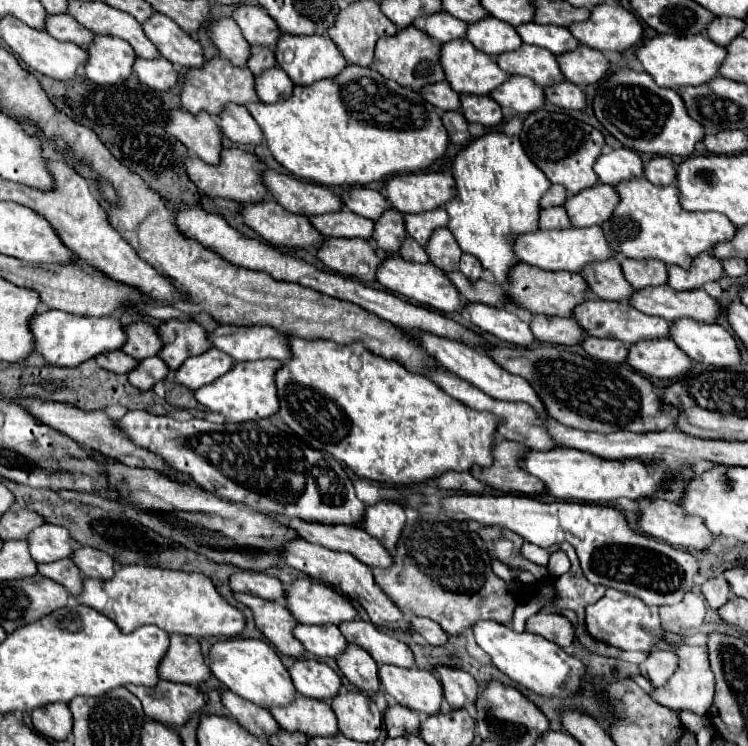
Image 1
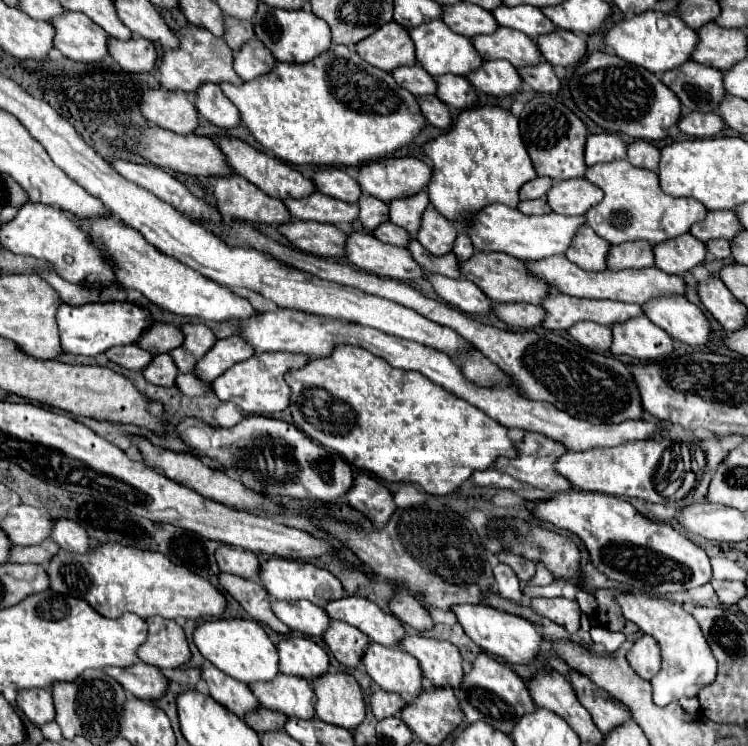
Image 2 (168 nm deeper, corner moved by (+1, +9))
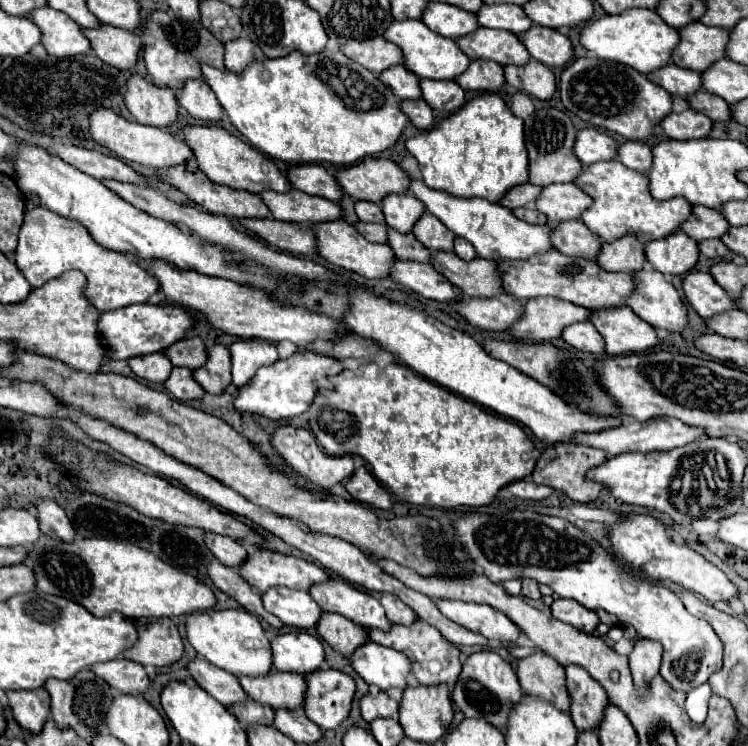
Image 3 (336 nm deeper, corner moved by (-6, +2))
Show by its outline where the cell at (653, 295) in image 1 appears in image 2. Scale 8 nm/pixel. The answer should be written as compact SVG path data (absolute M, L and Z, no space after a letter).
M565 255L561 257L547 257L545 261L525 261L527 271L545 281L551 289L557 289L565 295L571 297L589 297L589 299L613 299L613 301L623 301L623 303L647 303L649 299L661 297L661 295L671 295L671 293L683 293L685 285L683 279L677 275L667 275L657 267L649 269L623 269L623 271L601 271L601 273L591 273L585 271L577 265L573 265Z

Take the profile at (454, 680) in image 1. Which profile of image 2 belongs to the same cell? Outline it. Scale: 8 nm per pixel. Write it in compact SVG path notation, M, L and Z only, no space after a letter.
M405 635L399 647L419 661L423 677L435 687L459 687L463 679L463 665L461 653L453 643L423 635Z

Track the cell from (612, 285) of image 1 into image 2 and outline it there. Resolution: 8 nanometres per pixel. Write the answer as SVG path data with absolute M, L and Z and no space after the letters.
M581 225L581 229L577 229L577 237L573 239L573 245L565 251L565 257L569 261L573 261L575 265L579 265L581 269L587 269L587 271L603 271L603 269L607 269L607 265L605 265L607 251L609 251L609 243L605 239L601 239L589 225Z

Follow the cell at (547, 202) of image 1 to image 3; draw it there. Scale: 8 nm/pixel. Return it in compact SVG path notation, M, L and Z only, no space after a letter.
M520 184L520 186L512 188L512 190L500 200L500 204L506 206L506 208L510 208L510 210L514 210L514 208L518 208L518 206L528 206L530 202L534 204L534 202L538 200L540 192L542 192L542 188L536 188L534 184Z

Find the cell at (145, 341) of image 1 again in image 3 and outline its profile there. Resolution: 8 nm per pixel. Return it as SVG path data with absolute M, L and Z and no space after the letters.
M198 336L178 340L168 350L164 350L164 354L174 366L186 366L192 370L200 368L206 362L206 346Z

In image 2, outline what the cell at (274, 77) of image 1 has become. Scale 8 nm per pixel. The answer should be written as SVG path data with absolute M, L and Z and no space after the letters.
M257 39L247 41L235 55L233 55L233 69L243 81L251 81L253 77L259 77L261 73L267 73L273 69L275 57L271 51Z

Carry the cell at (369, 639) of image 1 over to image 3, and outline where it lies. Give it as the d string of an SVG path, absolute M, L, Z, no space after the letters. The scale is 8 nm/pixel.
M330 578L328 584L318 584L316 588L310 588L310 594L324 612L346 616L366 630L378 628L386 632L392 628L392 622L388 620L376 596L362 592L340 578Z

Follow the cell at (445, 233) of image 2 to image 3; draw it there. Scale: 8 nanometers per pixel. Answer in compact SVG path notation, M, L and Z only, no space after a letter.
M430 212L422 214L422 218L416 222L412 234L432 252L452 252L454 250L456 234L450 228L446 228Z

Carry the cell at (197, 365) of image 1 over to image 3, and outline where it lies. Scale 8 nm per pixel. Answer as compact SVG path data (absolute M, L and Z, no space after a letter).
M238 340L230 346L232 354L232 384L244 386L252 374L266 364L278 360L276 346L264 340Z

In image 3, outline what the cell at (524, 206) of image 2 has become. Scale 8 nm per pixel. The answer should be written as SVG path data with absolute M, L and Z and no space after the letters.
M514 208L512 210L520 220L526 220L526 222L530 222L530 224L546 224L548 222L548 218L540 212L540 210L536 210L536 208Z

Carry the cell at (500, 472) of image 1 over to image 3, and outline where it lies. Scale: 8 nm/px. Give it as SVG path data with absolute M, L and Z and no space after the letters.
M558 442L558 444L548 446L548 448L540 454L538 464L536 464L534 472L532 472L532 482L534 482L534 484L550 486L550 488L562 492L564 496L568 496L572 502L584 502L584 504L586 504L586 502L592 502L592 500L598 498L602 486L596 484L596 482L588 482L588 480L584 478L584 474L586 474L590 468L602 464L604 460L606 460L606 454L600 452L600 450L596 450L596 448L576 446L576 444L572 444L572 442L568 442L568 444Z

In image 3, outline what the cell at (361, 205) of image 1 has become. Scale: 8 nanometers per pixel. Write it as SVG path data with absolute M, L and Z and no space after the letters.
M302 164L302 166L294 166L288 172L290 184L306 194L314 194L314 196L322 196L326 200L332 202L340 202L344 198L344 192L340 188L340 184L336 182L336 178L320 164Z

